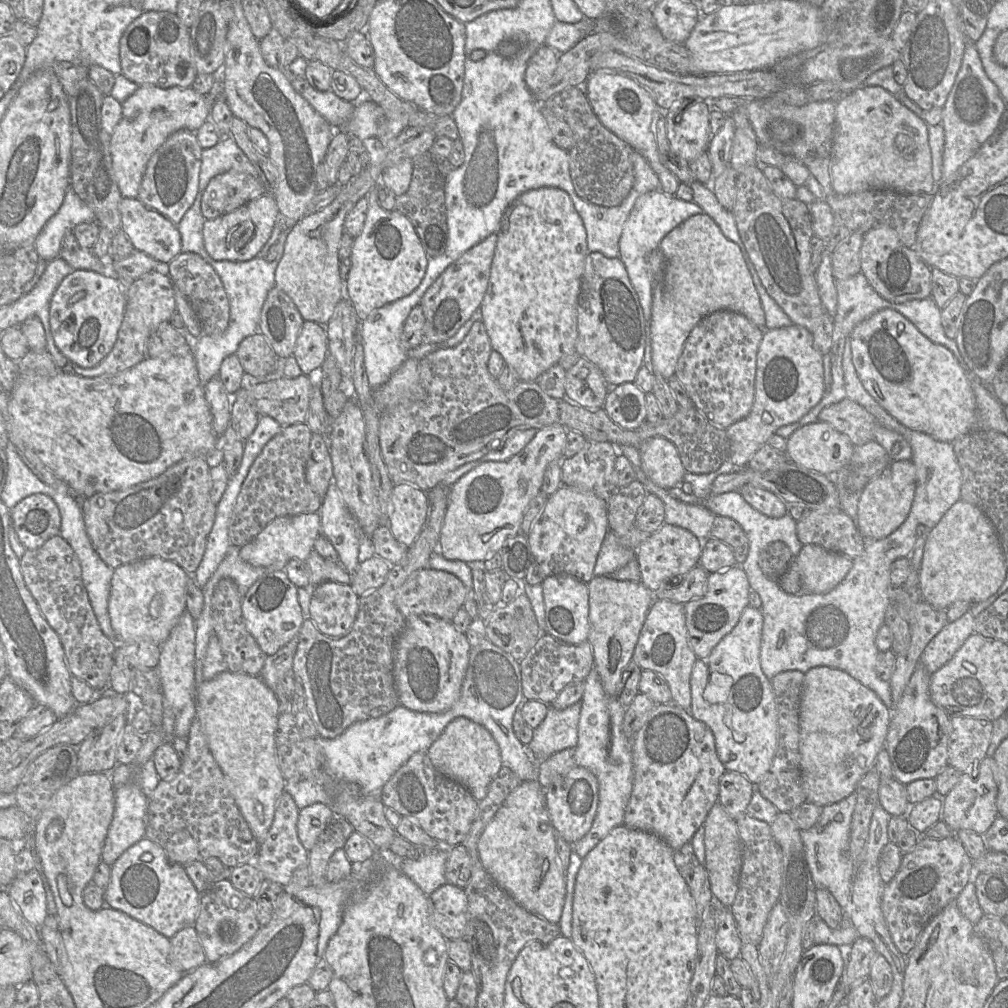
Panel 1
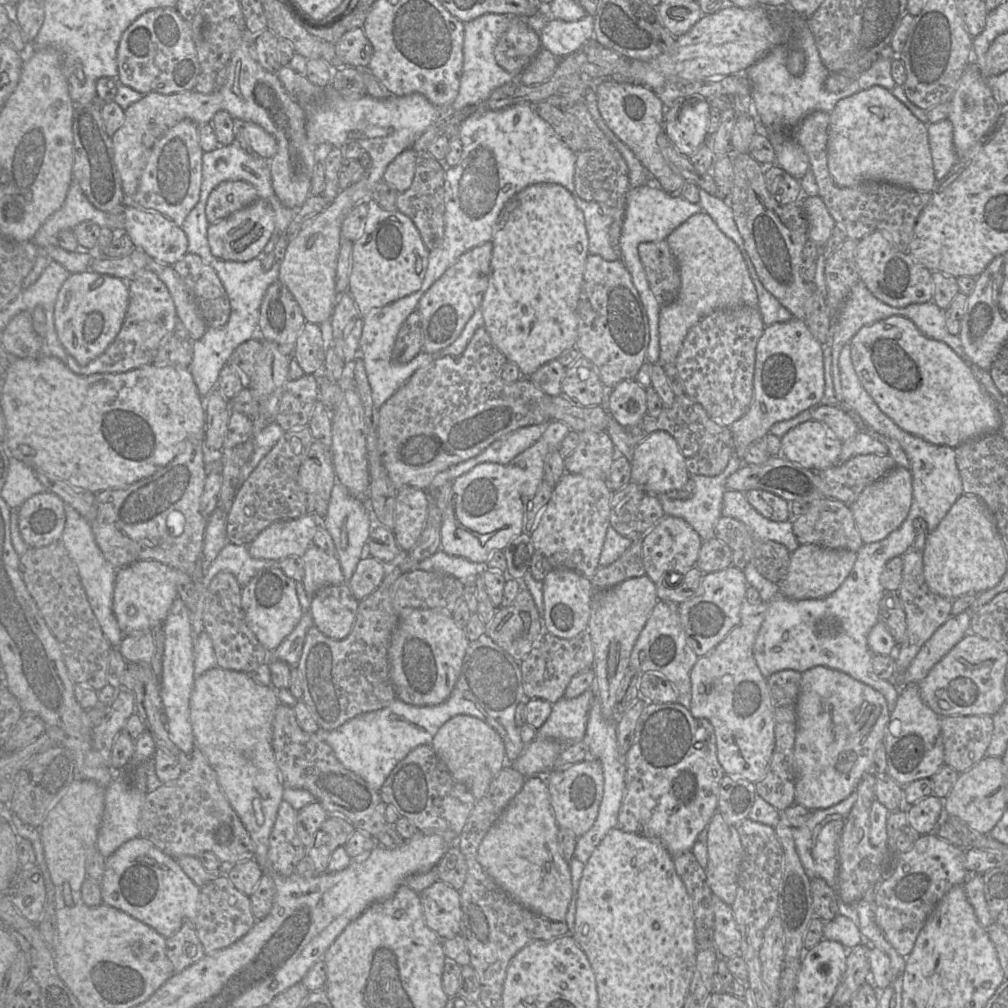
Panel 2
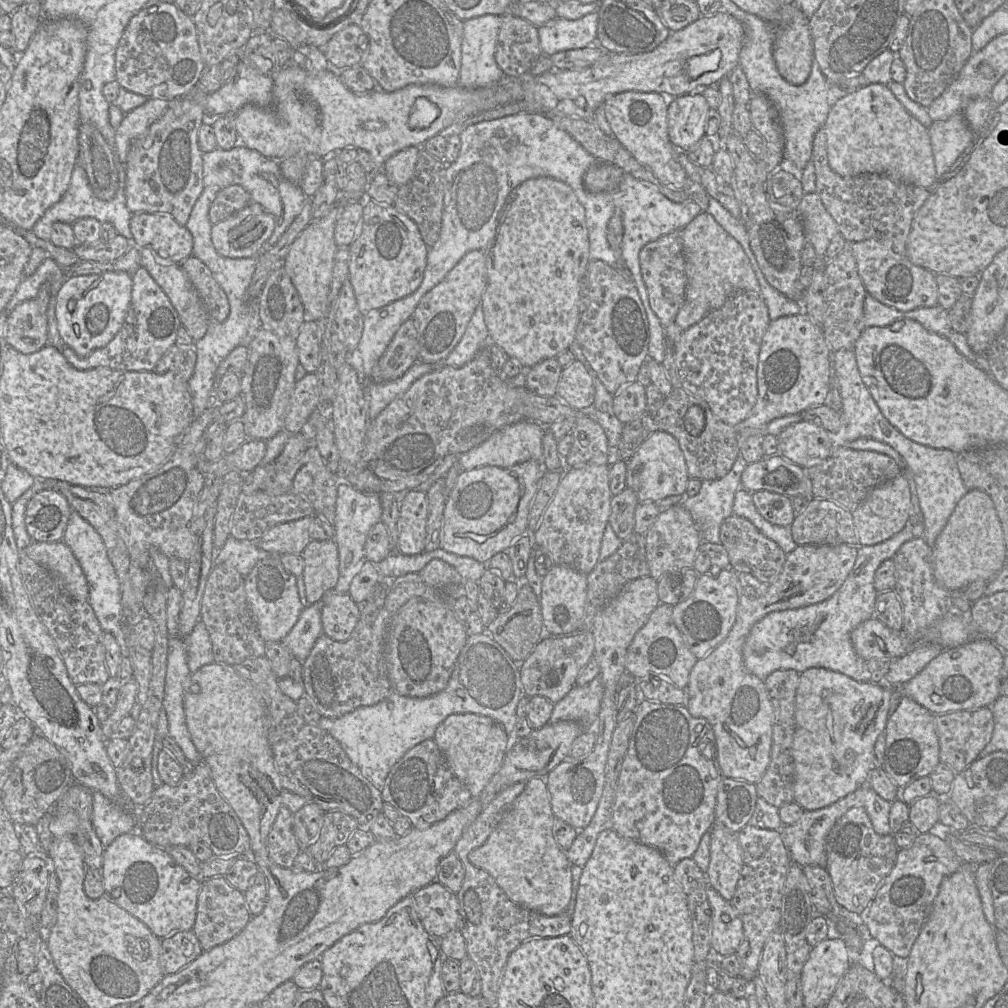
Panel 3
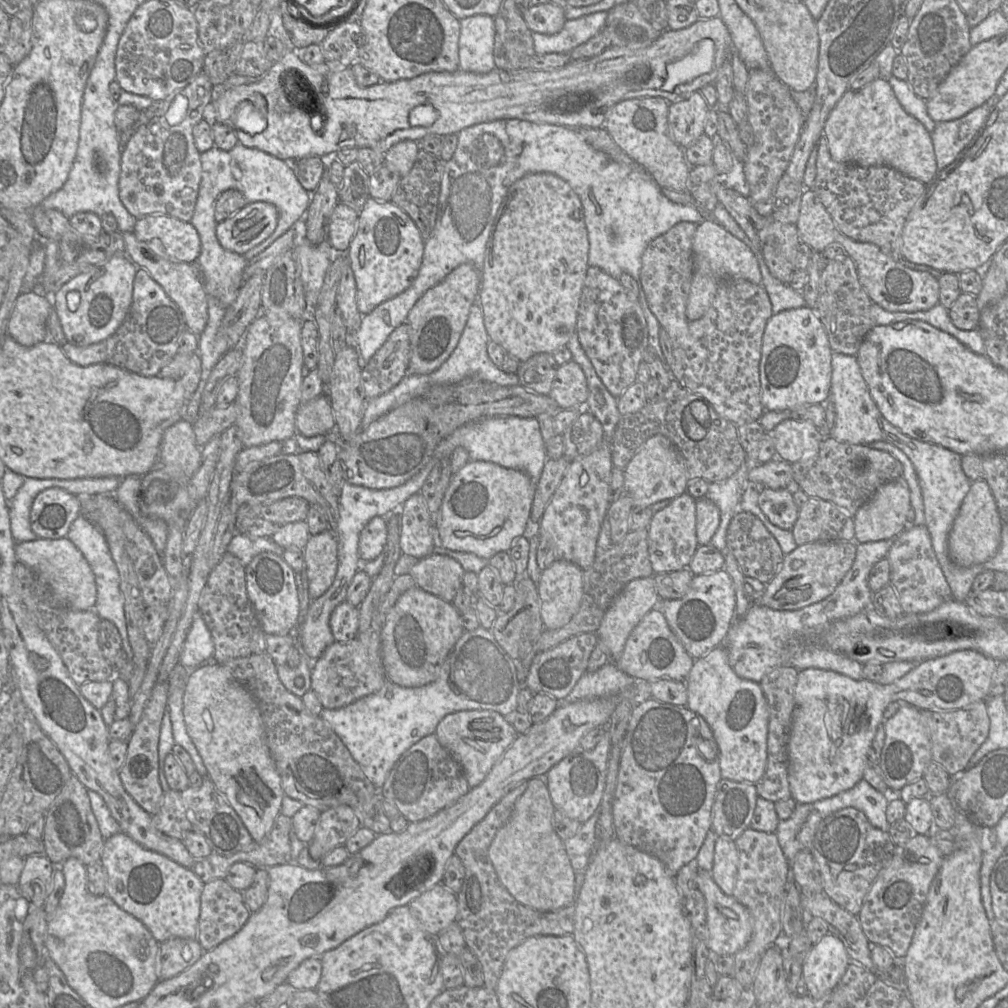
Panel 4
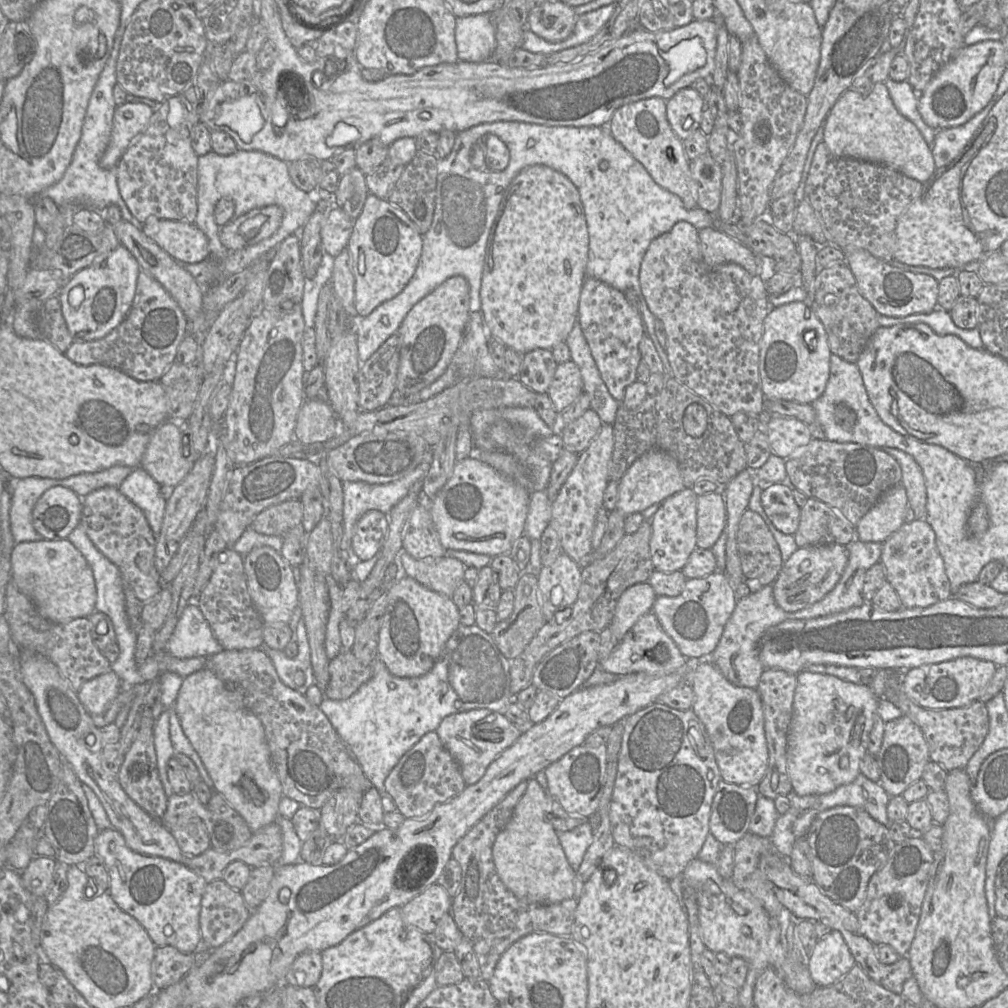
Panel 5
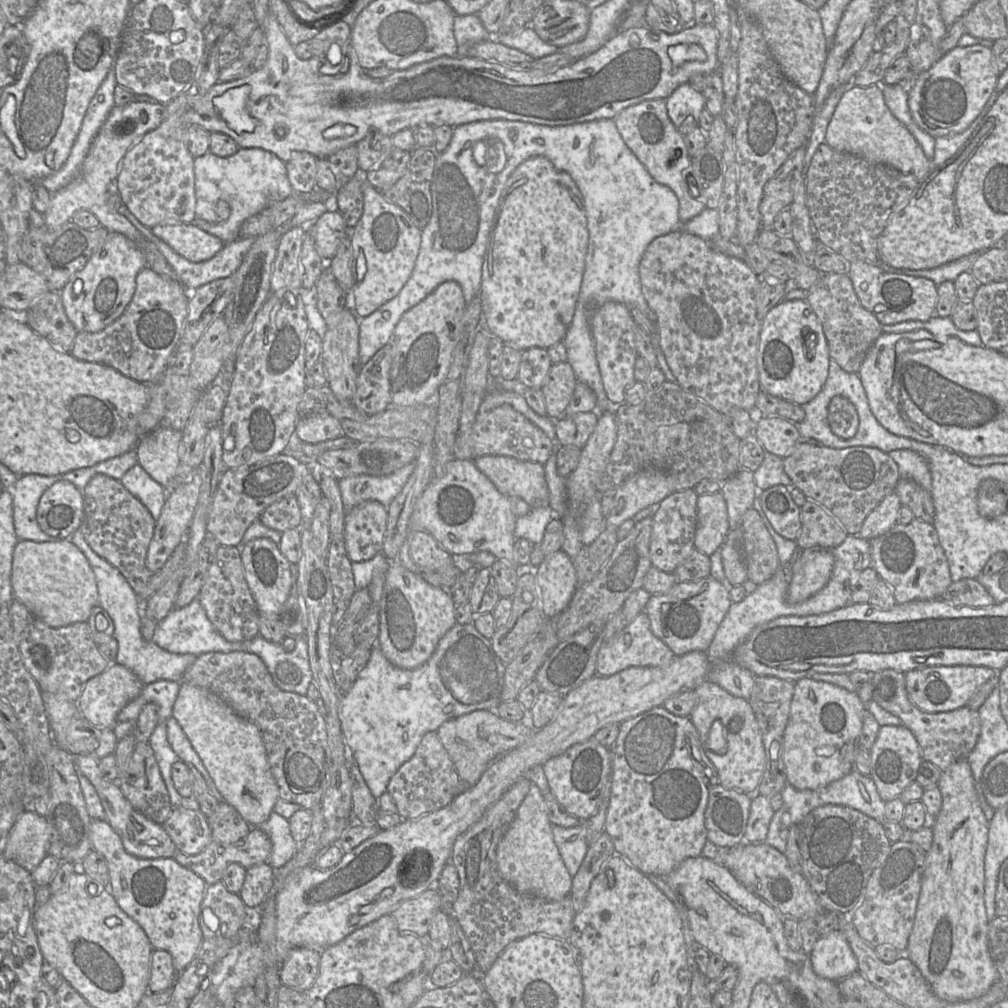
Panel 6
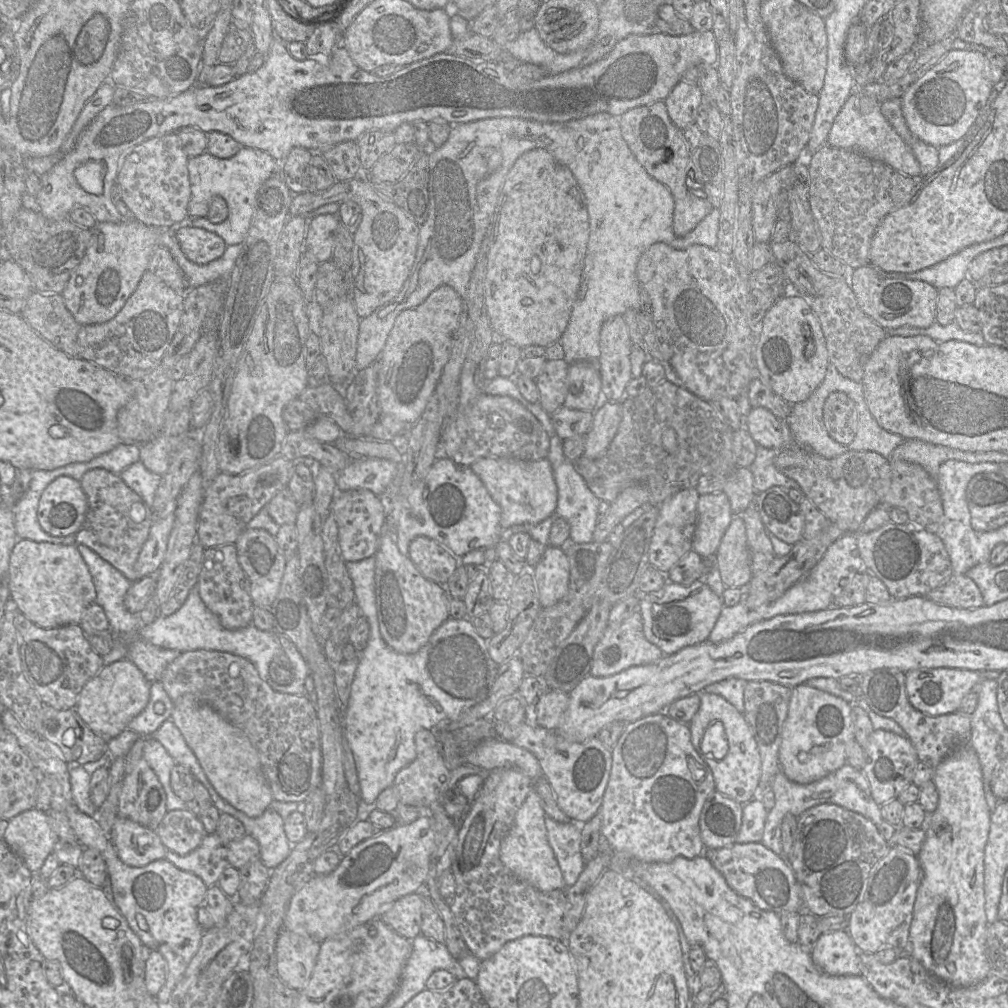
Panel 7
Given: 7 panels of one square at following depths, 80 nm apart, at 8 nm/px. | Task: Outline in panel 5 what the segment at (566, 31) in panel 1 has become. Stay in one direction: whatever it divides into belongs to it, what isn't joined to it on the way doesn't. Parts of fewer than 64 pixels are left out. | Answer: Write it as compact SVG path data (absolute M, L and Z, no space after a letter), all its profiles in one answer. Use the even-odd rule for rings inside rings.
M611 3L579 15L574 30L569 37L560 42L547 42L556 45L557 51L562 47L571 48L589 41L610 19L616 6L617 3Z

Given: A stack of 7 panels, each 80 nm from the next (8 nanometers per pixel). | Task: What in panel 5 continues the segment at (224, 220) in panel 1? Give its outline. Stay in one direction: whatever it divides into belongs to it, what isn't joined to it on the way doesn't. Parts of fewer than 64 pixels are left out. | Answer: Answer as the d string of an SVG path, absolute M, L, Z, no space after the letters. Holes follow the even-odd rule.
M277 205L255 208L220 227L219 239L229 251L255 245L281 225L283 210Z

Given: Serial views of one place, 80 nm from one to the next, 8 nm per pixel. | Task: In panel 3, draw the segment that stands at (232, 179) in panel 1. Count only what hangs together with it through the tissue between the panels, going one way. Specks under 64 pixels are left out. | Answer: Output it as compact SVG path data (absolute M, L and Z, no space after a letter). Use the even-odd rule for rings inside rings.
M231 185L220 190L209 209L212 224L221 222L251 203L250 194L241 185Z

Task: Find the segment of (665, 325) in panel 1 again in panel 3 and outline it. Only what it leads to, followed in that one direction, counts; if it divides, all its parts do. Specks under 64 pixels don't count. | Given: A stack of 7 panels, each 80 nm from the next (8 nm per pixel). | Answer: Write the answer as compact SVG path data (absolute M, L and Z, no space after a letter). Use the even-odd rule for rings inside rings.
M701 212L682 230L683 255L687 285L685 299L681 305L673 324L682 331L698 323L707 314L720 308L725 301L734 294L746 291L760 293L760 285L751 263L742 246L729 235L707 212Z

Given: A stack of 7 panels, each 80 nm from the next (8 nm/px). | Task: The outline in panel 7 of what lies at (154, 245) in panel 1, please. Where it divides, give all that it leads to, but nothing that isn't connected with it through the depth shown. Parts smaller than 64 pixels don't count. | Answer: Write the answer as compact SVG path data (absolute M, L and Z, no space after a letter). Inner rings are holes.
M179 226L175 228L175 235L183 254L197 264L220 258L227 247L219 235L202 228Z

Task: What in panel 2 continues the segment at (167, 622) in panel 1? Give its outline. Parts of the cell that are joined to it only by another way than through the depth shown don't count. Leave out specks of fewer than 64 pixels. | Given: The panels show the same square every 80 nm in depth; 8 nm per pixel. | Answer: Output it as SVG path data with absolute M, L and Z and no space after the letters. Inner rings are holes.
M141 560L117 569L113 594L113 612L123 634L163 625L178 597L176 569L156 560Z

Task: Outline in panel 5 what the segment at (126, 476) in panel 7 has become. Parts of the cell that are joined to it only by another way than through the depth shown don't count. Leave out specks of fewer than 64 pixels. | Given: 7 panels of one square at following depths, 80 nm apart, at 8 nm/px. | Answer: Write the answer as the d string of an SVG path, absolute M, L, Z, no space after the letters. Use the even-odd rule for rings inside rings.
M139 466L122 481L118 490L143 511L156 539L161 530L166 505L162 486Z

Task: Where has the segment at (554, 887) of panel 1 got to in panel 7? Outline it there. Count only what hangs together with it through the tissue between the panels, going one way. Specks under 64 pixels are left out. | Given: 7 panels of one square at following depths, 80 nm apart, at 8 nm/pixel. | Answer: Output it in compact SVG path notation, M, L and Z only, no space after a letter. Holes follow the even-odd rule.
M532 789L516 812L512 826L501 842L500 859L514 876L540 891L566 890L563 874L548 842L545 818L546 813L541 805L541 798L536 790Z

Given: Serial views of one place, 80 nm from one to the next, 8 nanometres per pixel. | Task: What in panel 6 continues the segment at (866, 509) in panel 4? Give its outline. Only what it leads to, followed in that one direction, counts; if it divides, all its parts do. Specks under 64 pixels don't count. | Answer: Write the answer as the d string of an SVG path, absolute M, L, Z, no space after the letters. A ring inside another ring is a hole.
M895 492L887 495L880 504L865 518L859 537L871 540L889 531L895 524L902 507Z

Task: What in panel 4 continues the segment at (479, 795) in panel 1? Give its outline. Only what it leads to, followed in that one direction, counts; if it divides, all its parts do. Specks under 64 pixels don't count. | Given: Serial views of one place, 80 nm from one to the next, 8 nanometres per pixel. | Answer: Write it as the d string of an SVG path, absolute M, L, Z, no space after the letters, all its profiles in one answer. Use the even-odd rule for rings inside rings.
M464 710L446 715L439 722L435 735L460 764L469 787L474 788L484 781L518 733L504 716L495 711Z

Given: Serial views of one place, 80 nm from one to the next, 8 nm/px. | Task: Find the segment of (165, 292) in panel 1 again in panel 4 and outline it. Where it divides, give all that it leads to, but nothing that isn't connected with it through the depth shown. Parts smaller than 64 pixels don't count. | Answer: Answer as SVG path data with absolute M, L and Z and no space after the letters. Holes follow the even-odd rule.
M138 267L133 283L132 304L116 331L95 344L78 346L66 342L61 349L68 359L79 366L107 363L142 376L157 376L178 353L178 338L186 329L177 305L144 268Z

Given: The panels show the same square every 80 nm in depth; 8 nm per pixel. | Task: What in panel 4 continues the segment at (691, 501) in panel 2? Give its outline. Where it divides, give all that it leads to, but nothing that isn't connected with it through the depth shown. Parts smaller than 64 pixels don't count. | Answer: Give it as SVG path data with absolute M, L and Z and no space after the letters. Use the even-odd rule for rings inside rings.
M744 461L739 469L728 479L709 483L704 497L713 501L720 510L720 525L710 543L719 551L727 549L727 529L733 516L740 511L739 503L748 485L748 470L752 463Z

